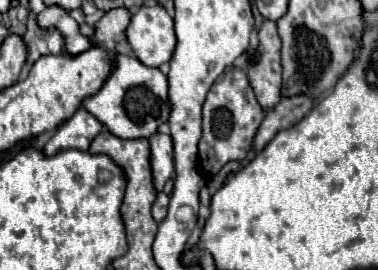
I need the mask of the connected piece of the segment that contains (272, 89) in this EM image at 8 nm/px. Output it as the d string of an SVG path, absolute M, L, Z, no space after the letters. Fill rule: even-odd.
M265 20L259 30L259 58L249 66L249 82L255 90L257 102L267 112L279 104L281 86L283 86L283 66L281 66L281 48L277 26L271 20Z

